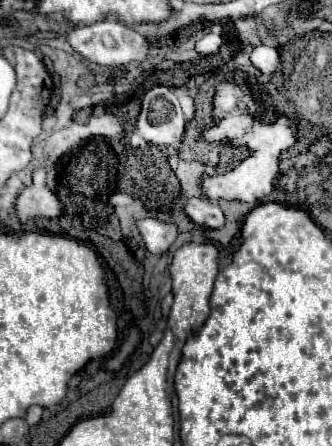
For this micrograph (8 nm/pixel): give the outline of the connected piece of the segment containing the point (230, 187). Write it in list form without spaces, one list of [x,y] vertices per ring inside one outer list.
[[[233,76],[217,84],[211,104],[213,124],[205,126],[199,138],[203,142],[231,142],[233,146],[245,146],[249,150],[249,156],[241,160],[233,170],[201,178],[199,186],[209,202],[239,200],[255,204],[273,192],[273,182],[279,176],[279,156],[297,142],[297,120],[287,114],[277,114],[261,100],[267,100],[265,90],[255,90],[249,82],[239,82]]]

